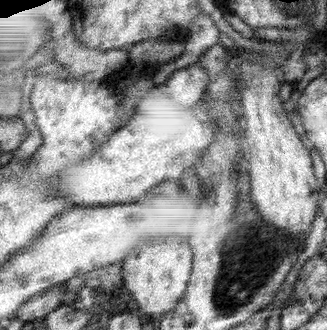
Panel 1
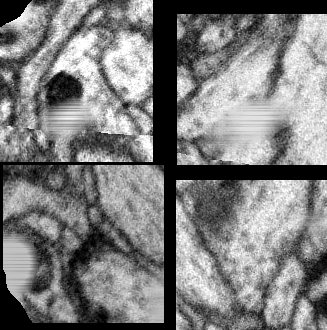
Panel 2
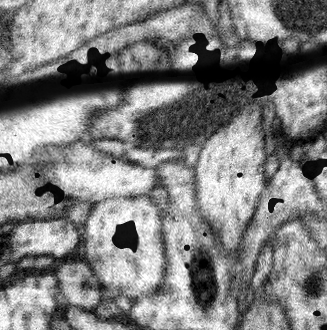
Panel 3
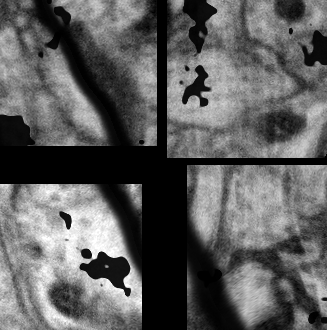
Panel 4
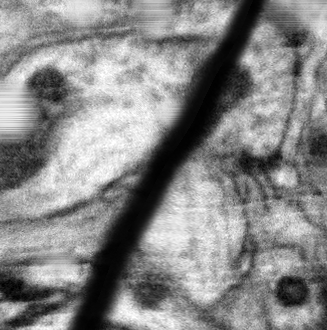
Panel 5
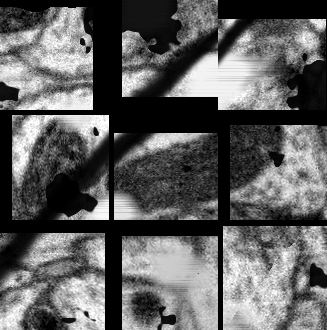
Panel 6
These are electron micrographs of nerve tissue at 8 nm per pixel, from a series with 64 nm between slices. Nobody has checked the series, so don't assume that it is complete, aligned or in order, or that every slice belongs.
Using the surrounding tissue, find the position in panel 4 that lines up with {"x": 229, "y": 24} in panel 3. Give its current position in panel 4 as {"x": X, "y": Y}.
{"x": 8, "y": 83}

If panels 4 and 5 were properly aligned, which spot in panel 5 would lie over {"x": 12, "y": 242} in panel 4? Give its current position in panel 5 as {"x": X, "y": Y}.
{"x": 96, "y": 37}

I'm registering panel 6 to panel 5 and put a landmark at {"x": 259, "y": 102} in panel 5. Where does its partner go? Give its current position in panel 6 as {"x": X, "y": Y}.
{"x": 297, "y": 159}

